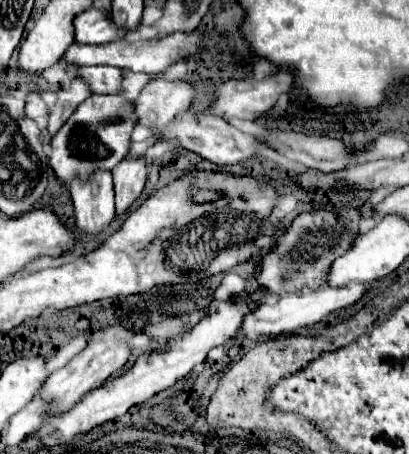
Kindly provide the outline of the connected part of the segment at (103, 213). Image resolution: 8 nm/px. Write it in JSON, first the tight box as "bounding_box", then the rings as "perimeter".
{"bounding_box":[70,172,114,234],"perimeter":[[[96,172],[86,182],[74,180],[70,186],[74,218],[80,234],[100,234],[114,220],[114,186],[110,172]]]}

